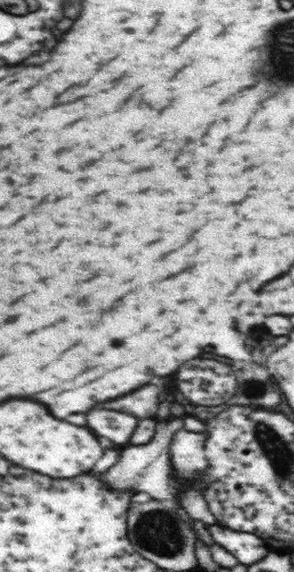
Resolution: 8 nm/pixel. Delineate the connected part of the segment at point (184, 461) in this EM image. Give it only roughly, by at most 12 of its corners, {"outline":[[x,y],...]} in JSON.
{"outline":[[181,429],[171,443],[175,507],[217,522],[205,501],[209,432]]}

